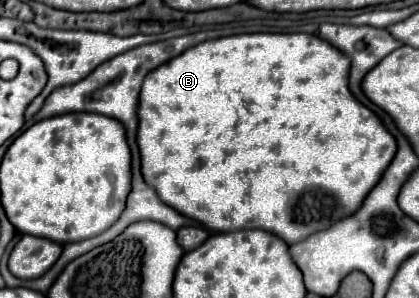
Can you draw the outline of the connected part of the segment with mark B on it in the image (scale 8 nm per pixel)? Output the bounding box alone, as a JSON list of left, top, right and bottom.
[137,33,397,245]

